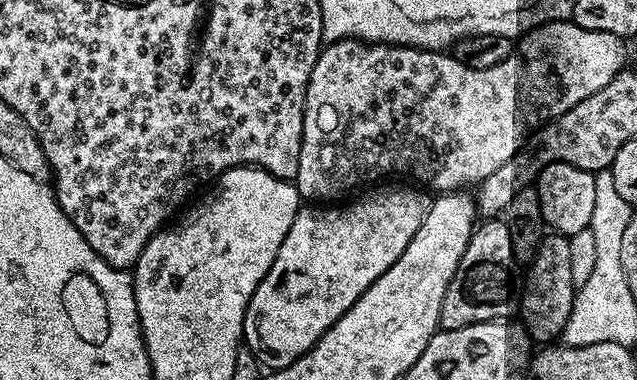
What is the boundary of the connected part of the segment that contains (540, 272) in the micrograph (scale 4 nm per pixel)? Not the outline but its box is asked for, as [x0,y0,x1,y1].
[518,232,576,343]

